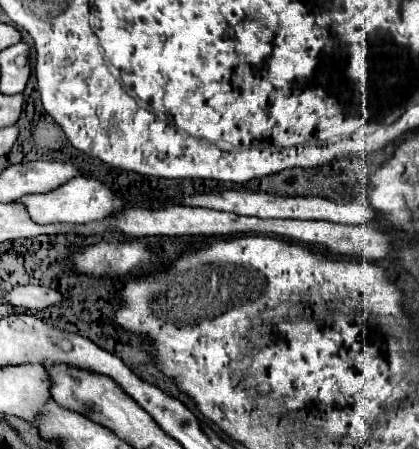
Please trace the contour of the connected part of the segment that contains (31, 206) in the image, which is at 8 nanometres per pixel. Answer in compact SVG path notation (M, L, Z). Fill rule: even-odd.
M76 176L62 184L62 188L54 188L52 192L42 194L28 194L16 200L18 204L24 204L28 216L36 224L86 224L94 220L102 220L124 206L122 200L118 200L108 186L104 186L98 180Z

